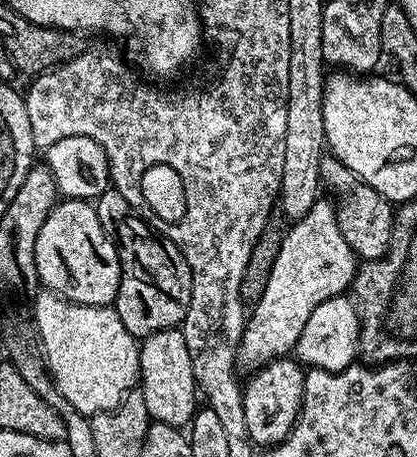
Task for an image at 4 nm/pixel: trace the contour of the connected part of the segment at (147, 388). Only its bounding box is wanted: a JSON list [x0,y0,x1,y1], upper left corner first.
[139,327,199,429]

